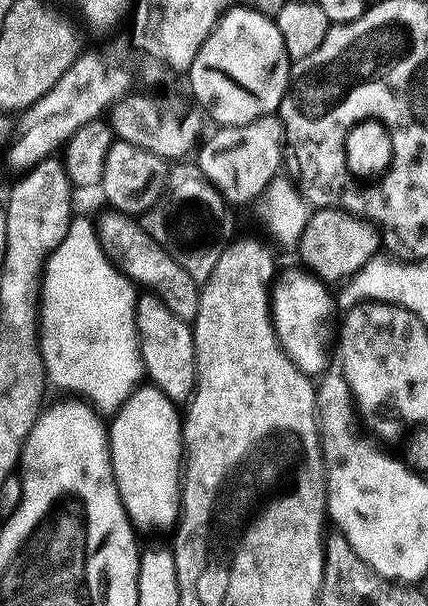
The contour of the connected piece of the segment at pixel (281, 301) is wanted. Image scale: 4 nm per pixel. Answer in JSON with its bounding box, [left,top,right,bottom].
[270,267,338,375]

